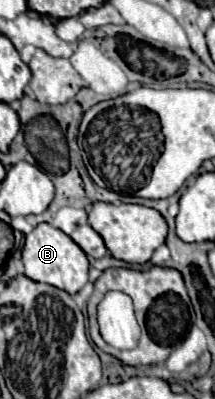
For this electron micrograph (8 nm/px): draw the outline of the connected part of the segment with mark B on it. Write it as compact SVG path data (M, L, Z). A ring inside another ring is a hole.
M43 222L43 224L35 226L33 232L29 232L25 236L25 244L23 244L21 252L23 252L25 276L35 282L51 284L55 288L69 292L71 296L87 284L87 276L89 276L87 256L83 254L83 250L79 250L79 246L75 246L75 242L71 242L71 238L65 232L61 232L59 228L55 228L51 224Z

